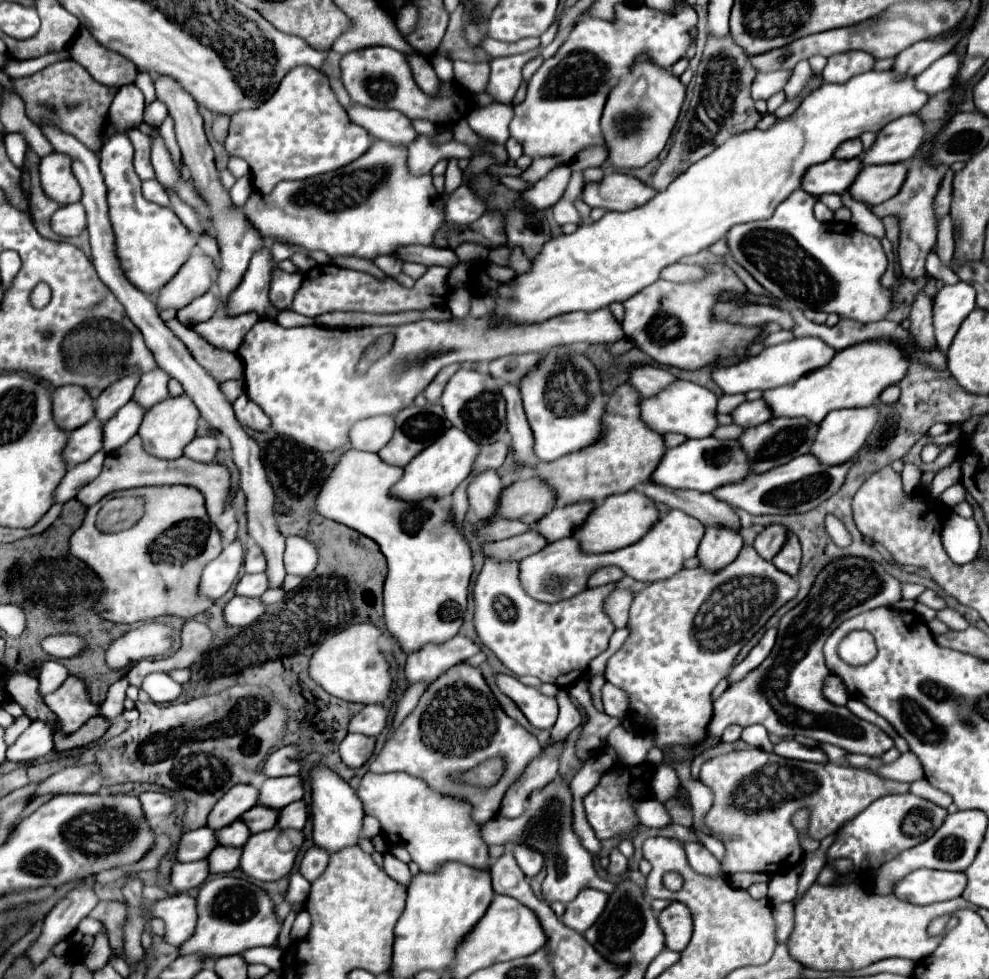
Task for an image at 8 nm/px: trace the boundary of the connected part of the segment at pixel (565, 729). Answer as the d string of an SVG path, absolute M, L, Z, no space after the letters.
M561 690L559 696L557 696L557 702L559 702L559 718L555 722L555 726L551 728L551 736L553 738L563 738L565 734L569 734L571 730L583 726L583 716L581 712L575 708L575 704L571 702L569 698L569 692L567 690Z

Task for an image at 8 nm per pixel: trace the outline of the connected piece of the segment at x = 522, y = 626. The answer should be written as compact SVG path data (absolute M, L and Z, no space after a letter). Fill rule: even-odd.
M487 556L473 588L475 632L481 644L487 646L515 676L537 676L541 682L569 688L585 676L589 662L609 646L609 638L615 632L615 626L605 614L603 604L613 588L613 584L607 584L603 588L587 588L563 602L539 602L523 590L517 560L497 560ZM499 596L507 596L513 606L517 606L517 618L513 622L499 620L493 608Z

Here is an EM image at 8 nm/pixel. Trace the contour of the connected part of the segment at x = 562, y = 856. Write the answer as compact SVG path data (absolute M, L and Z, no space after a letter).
M559 778L549 782L539 792L533 792L529 796L527 810L517 818L505 818L495 816L483 826L483 840L489 846L503 846L503 844L525 844L545 858L547 876L543 880L543 896L547 902L571 902L583 888L595 888L608 894L615 890L615 884L599 878L595 866L593 866L593 854L583 848L579 836L573 832L573 794L569 788L569 782Z

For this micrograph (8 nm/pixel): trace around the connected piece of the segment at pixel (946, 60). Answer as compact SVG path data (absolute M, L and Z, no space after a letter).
M957 52L945 54L943 58L939 58L935 64L931 64L925 72L921 72L915 78L917 88L927 92L929 96L935 96L937 92L949 90L955 82L959 66L961 66L961 58L959 58Z

